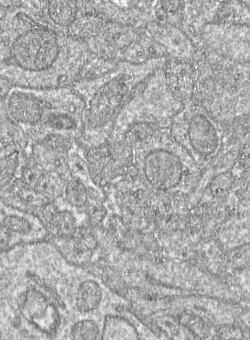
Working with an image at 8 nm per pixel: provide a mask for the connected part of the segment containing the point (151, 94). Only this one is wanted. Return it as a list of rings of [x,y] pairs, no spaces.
[[[157,69],[144,81],[136,85],[131,98],[123,106],[115,118],[108,143],[123,143],[128,130],[136,123],[147,123],[155,130],[169,131],[173,117],[183,107],[184,102],[178,99],[170,90],[166,69]]]

